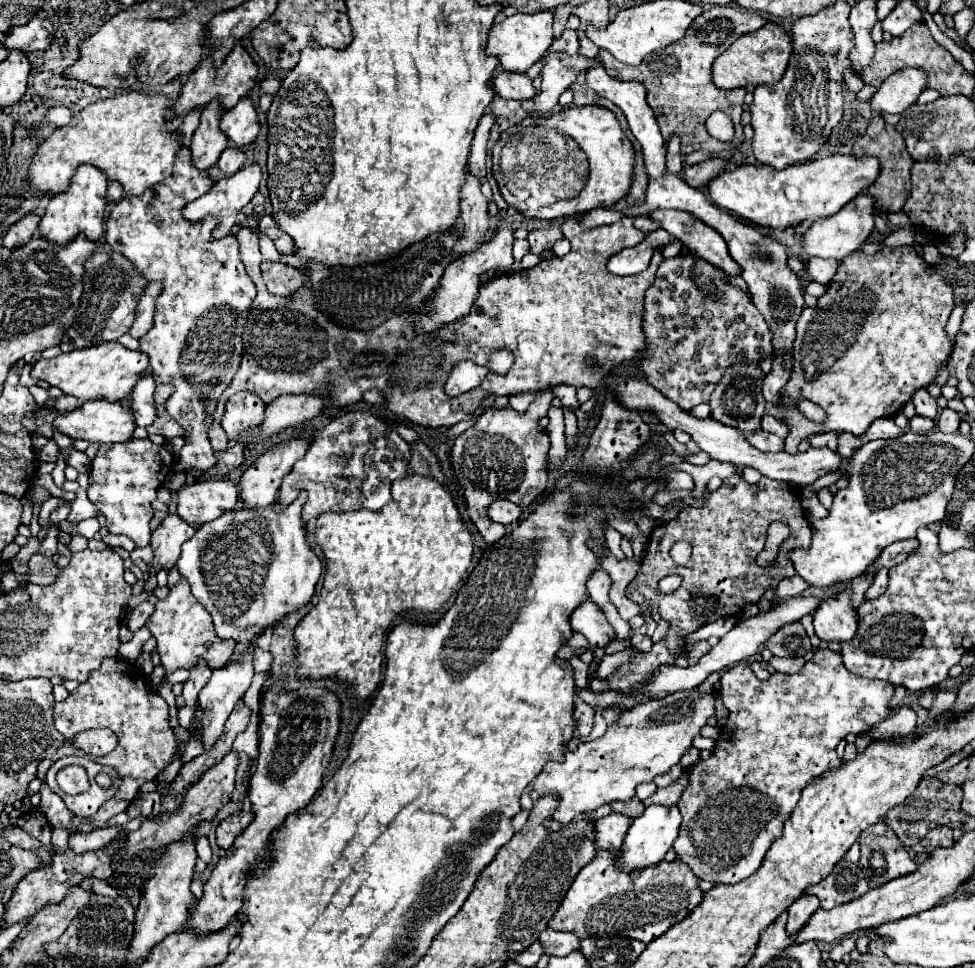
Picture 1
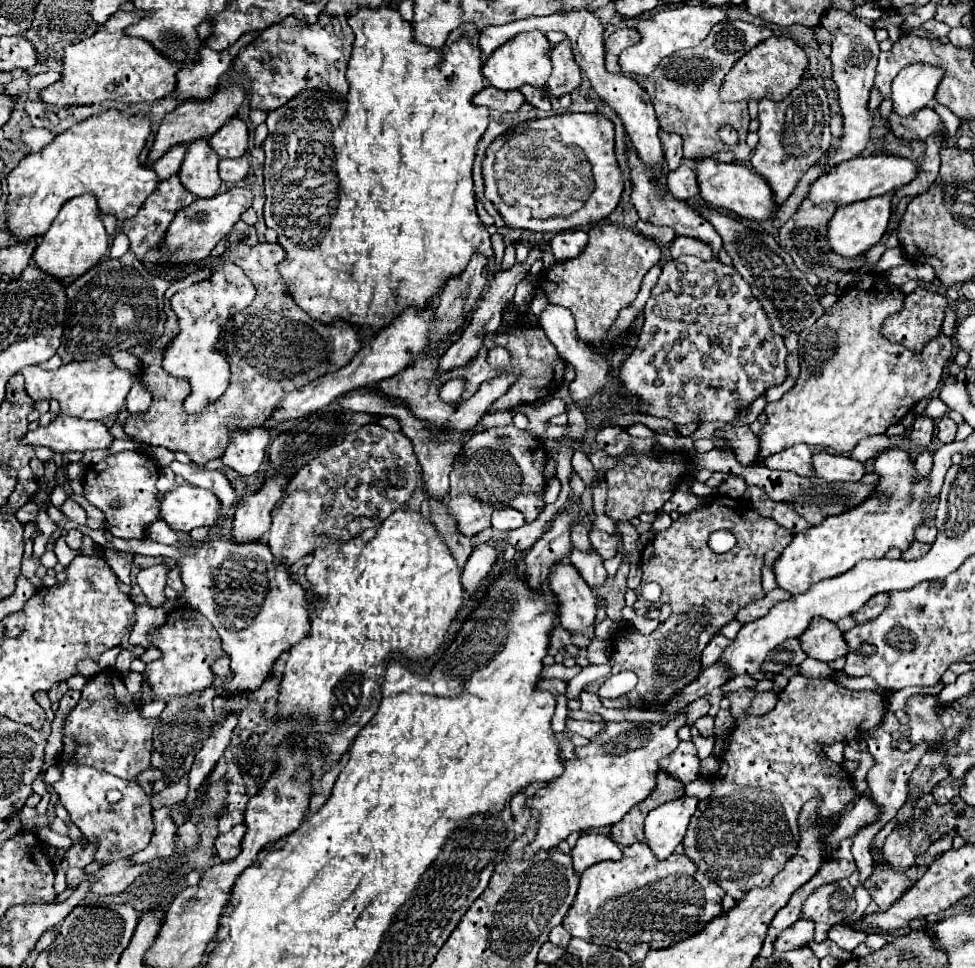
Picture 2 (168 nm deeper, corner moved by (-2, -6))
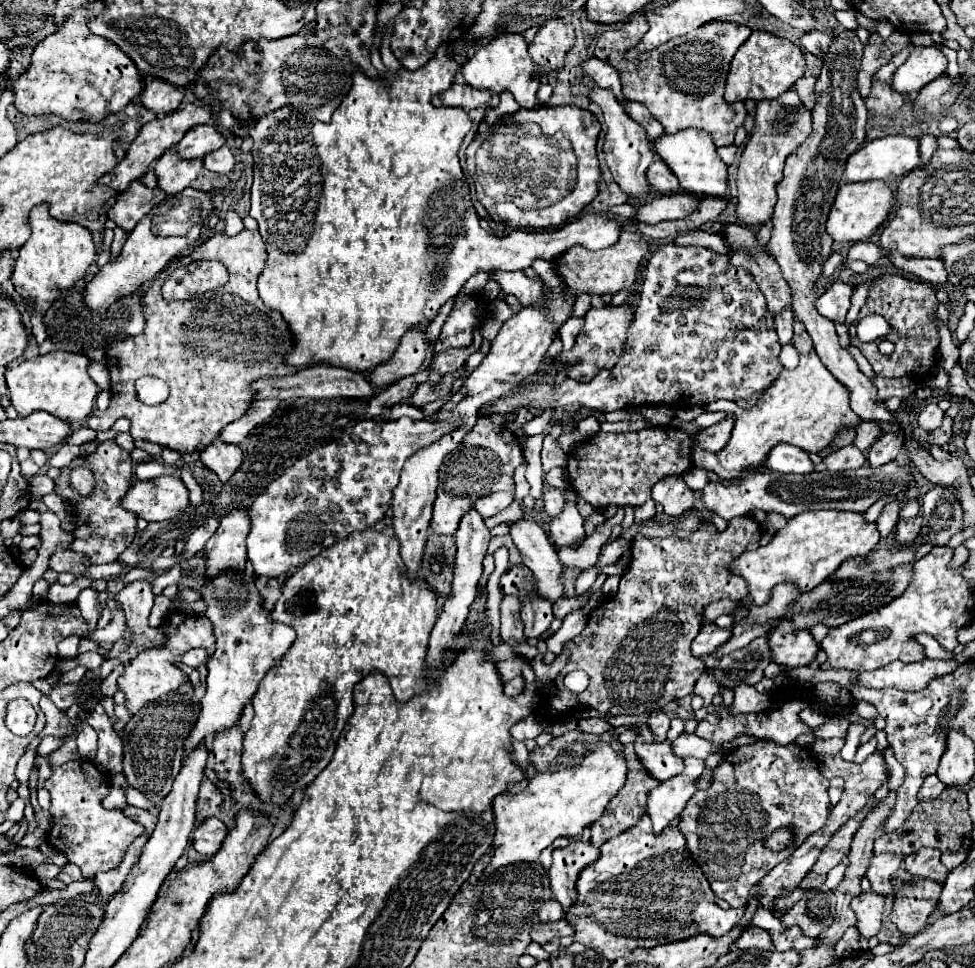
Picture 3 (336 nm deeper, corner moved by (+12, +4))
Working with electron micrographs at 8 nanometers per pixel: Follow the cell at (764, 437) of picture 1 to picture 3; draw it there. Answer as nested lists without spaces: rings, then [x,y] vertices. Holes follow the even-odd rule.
[[[777,445],[775,449],[771,449],[765,465],[771,471],[779,471],[779,473],[807,475],[815,471],[815,465],[809,459],[809,455],[803,449],[797,449],[793,445]]]

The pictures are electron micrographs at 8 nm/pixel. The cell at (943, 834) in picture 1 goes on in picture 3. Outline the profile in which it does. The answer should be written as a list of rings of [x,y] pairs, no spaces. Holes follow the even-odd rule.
[[[919,849],[913,857],[905,859],[905,869],[907,873],[915,875],[915,877],[927,877],[933,879],[937,883],[943,883],[949,875],[947,867],[939,861],[941,851],[937,849]]]

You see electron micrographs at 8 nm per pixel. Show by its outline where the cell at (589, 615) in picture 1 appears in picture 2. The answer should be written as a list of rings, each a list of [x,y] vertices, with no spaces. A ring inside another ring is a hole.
[[[555,563],[549,575],[551,589],[559,595],[559,623],[571,635],[585,635],[591,641],[595,639],[595,613],[597,597],[591,587],[579,579],[579,571],[571,563]]]

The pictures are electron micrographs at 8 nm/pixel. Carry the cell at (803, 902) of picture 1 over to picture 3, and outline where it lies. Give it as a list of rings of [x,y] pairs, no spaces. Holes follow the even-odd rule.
[[[747,927],[737,941],[733,943],[733,947],[737,949],[763,949],[763,951],[771,951],[773,949],[773,939],[769,937],[769,933],[765,933],[765,929],[757,929],[757,927]]]

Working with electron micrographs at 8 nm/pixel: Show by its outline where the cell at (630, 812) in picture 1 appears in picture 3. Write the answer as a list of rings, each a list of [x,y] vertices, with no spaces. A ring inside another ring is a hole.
[[[623,731],[623,733],[619,735],[619,741],[621,741],[623,747],[625,747],[623,757],[625,757],[625,763],[627,763],[627,781],[625,781],[623,789],[609,801],[609,805],[607,805],[605,813],[601,815],[601,819],[597,819],[597,821],[589,827],[589,829],[591,829],[591,843],[593,843],[595,847],[601,847],[607,839],[611,839],[611,837],[623,833],[625,829],[633,827],[633,825],[639,821],[639,817],[647,811],[647,795],[649,795],[649,791],[659,785],[659,781],[653,779],[653,777],[647,773],[647,769],[643,767],[643,763],[641,763],[639,757],[635,755],[635,751],[633,751],[633,737],[635,737],[633,731]]]

